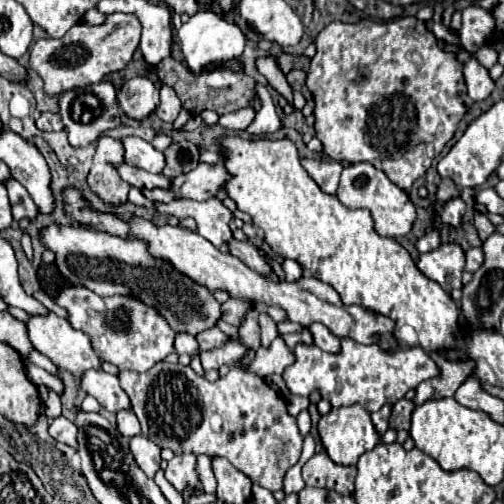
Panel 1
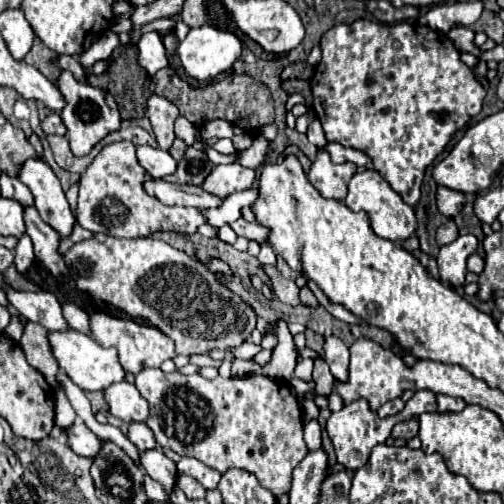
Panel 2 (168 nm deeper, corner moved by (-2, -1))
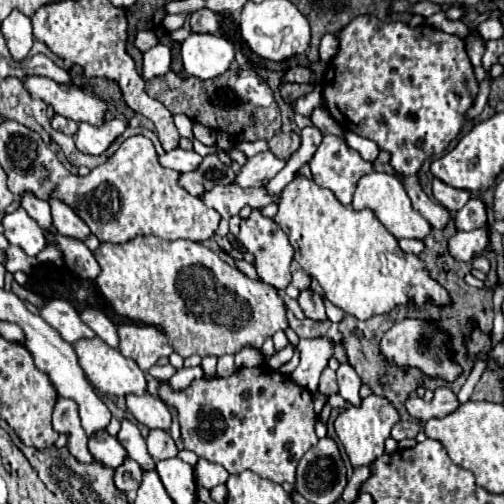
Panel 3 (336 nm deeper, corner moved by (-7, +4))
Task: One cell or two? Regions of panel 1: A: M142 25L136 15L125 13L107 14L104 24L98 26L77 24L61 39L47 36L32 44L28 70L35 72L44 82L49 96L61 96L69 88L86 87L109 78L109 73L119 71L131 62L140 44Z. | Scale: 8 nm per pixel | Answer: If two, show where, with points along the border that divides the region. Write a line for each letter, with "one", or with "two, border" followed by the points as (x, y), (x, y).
A: one

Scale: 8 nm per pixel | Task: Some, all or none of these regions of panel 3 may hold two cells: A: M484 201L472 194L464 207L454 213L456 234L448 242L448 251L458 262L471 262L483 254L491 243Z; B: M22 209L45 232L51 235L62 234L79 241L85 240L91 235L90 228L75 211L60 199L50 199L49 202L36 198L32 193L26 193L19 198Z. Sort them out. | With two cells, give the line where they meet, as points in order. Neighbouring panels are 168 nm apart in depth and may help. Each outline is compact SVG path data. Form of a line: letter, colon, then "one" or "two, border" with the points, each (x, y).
A: two, border (487, 228), (472, 229), (457, 230)
B: two, border (49, 202), (52, 225), (59, 233)

